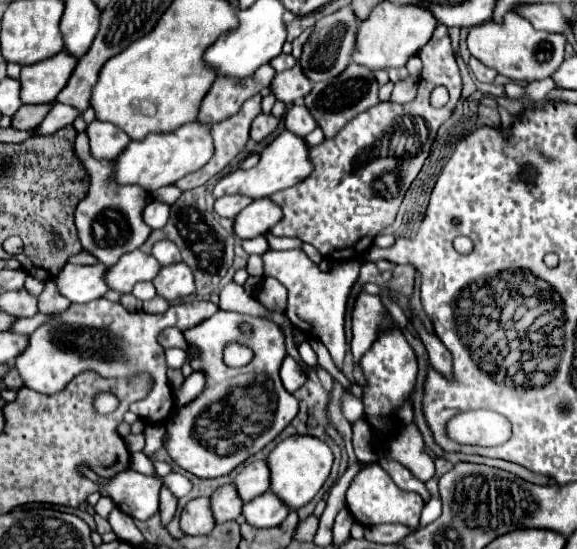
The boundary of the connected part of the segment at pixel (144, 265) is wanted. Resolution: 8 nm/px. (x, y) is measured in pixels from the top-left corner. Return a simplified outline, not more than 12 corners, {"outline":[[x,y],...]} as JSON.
{"outline":[[141,250],[123,254],[107,268],[105,282],[131,292],[139,280],[153,280],[161,268]]}

